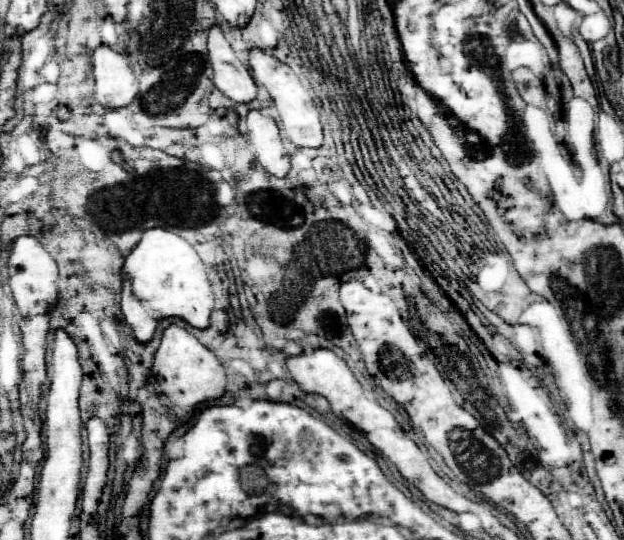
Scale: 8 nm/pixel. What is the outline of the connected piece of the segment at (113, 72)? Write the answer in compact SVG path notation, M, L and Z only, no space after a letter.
M98 46L92 56L92 66L96 78L96 100L104 108L124 108L136 98L138 80L118 52L108 46Z

